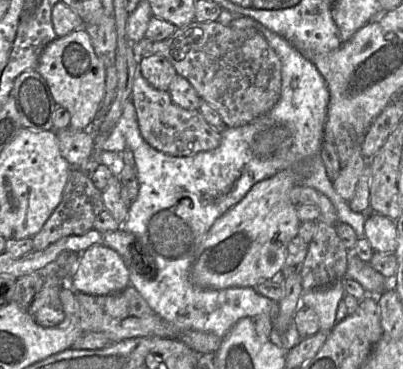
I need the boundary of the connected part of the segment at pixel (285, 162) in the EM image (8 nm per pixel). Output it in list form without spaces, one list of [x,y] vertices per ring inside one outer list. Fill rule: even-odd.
[[[256,23],[256,29],[265,37],[269,45],[274,49],[277,56],[280,59],[281,62],[281,93],[280,98],[278,102],[274,105],[274,107],[267,112],[266,114],[254,119],[252,122],[239,126],[239,127],[225,127],[224,130],[220,133],[221,135],[221,142],[219,146],[213,150],[199,152],[196,154],[193,154],[191,156],[185,156],[185,157],[175,157],[168,154],[165,154],[163,152],[160,152],[154,148],[152,148],[141,136],[137,116],[136,116],[136,110],[134,107],[134,104],[131,100],[129,100],[122,111],[121,117],[115,127],[112,129],[112,131],[109,133],[109,135],[105,138],[104,142],[100,146],[100,151],[111,151],[111,152],[118,152],[122,153],[125,149],[130,149],[133,153],[134,162],[135,162],[135,170],[138,177],[139,182],[139,193],[136,198],[136,200],[131,200],[131,205],[128,208],[128,214],[127,218],[122,224],[121,228],[127,232],[130,232],[133,234],[139,243],[142,253],[139,253],[138,250],[134,250],[134,263],[140,270],[140,272],[137,271],[129,271],[129,284],[134,287],[139,294],[143,297],[143,299],[147,302],[147,304],[150,306],[150,308],[157,313],[160,317],[165,319],[166,321],[170,322],[174,326],[176,326],[180,330],[201,330],[205,332],[210,332],[215,335],[217,335],[220,338],[224,338],[226,334],[233,328],[233,326],[242,318],[244,317],[251,317],[254,318],[261,314],[269,314],[272,317],[273,321],[273,327],[274,327],[274,318],[277,316],[279,312],[279,303],[275,302],[265,296],[260,295],[256,292],[254,288],[249,287],[230,287],[225,289],[207,289],[207,288],[201,288],[197,285],[195,285],[191,278],[191,269],[192,266],[198,256],[198,249],[200,247],[201,242],[203,241],[205,235],[215,222],[217,218],[222,216],[224,213],[226,213],[229,209],[231,209],[233,206],[235,206],[237,203],[239,203],[245,195],[248,193],[248,191],[252,188],[253,185],[256,183],[268,179],[272,176],[274,176],[279,171],[282,171],[284,169],[295,169],[298,174],[298,184],[311,187],[316,189],[317,191],[323,193],[333,204],[339,223],[345,223],[350,225],[353,230],[356,233],[357,238],[364,237],[364,223],[367,217],[368,213],[357,213],[350,209],[348,202],[345,201],[342,197],[340,197],[336,191],[333,188],[332,182],[327,176],[325,166],[323,164],[323,161],[321,159],[321,144],[323,141],[323,132],[324,132],[324,123],[326,120],[326,90],[324,89],[323,82],[318,74],[318,72],[315,70],[315,67],[311,62],[309,62],[306,58],[303,57],[302,54],[300,54],[296,49],[294,49],[285,39],[283,39],[278,34],[270,31],[266,27],[264,27],[261,24]],[[292,79],[297,79],[298,86],[295,89],[291,88],[290,82]],[[142,266],[148,266],[153,270],[153,276],[147,276],[143,270]]]

